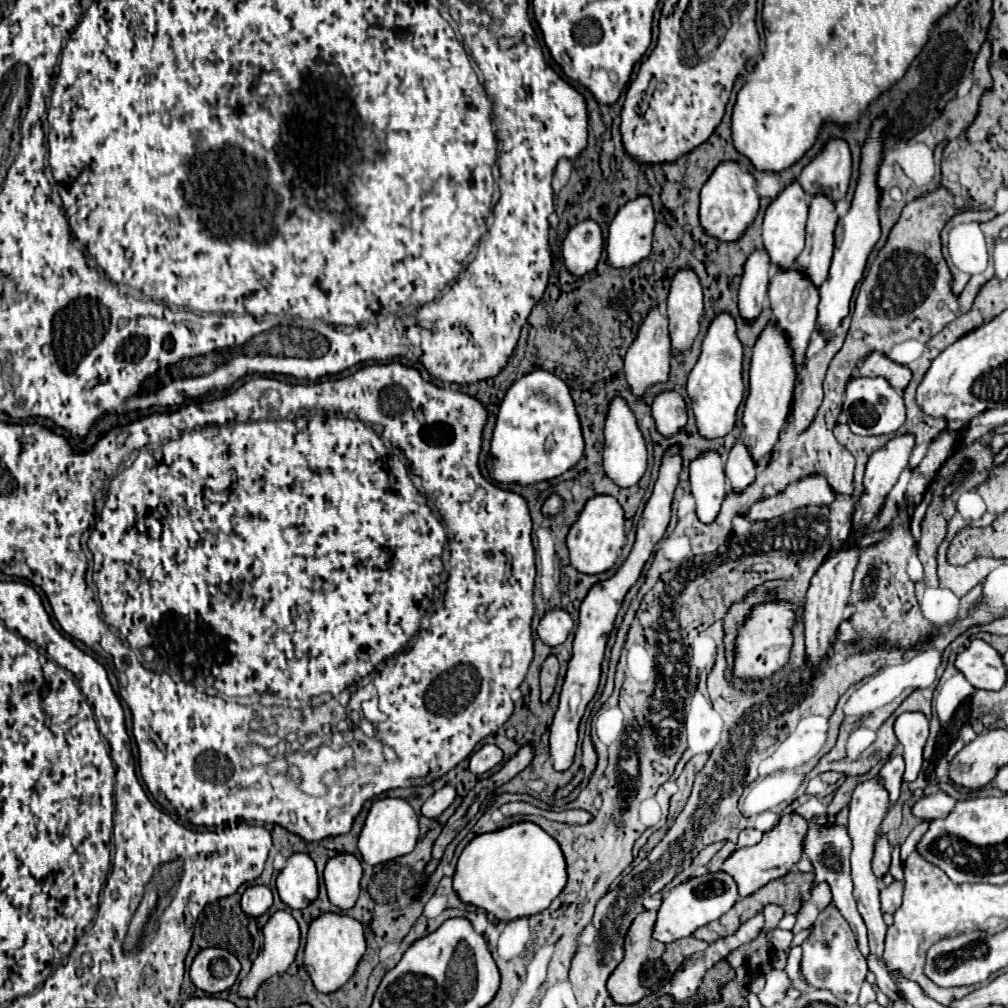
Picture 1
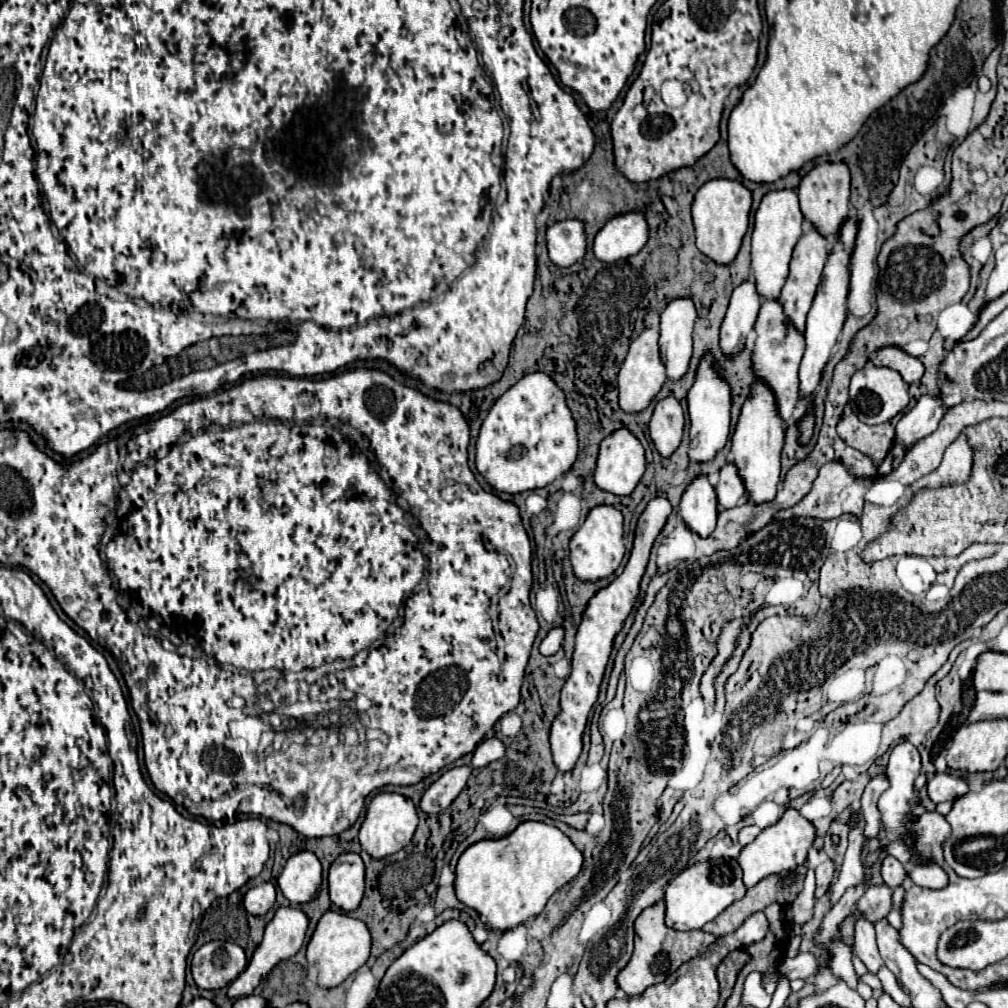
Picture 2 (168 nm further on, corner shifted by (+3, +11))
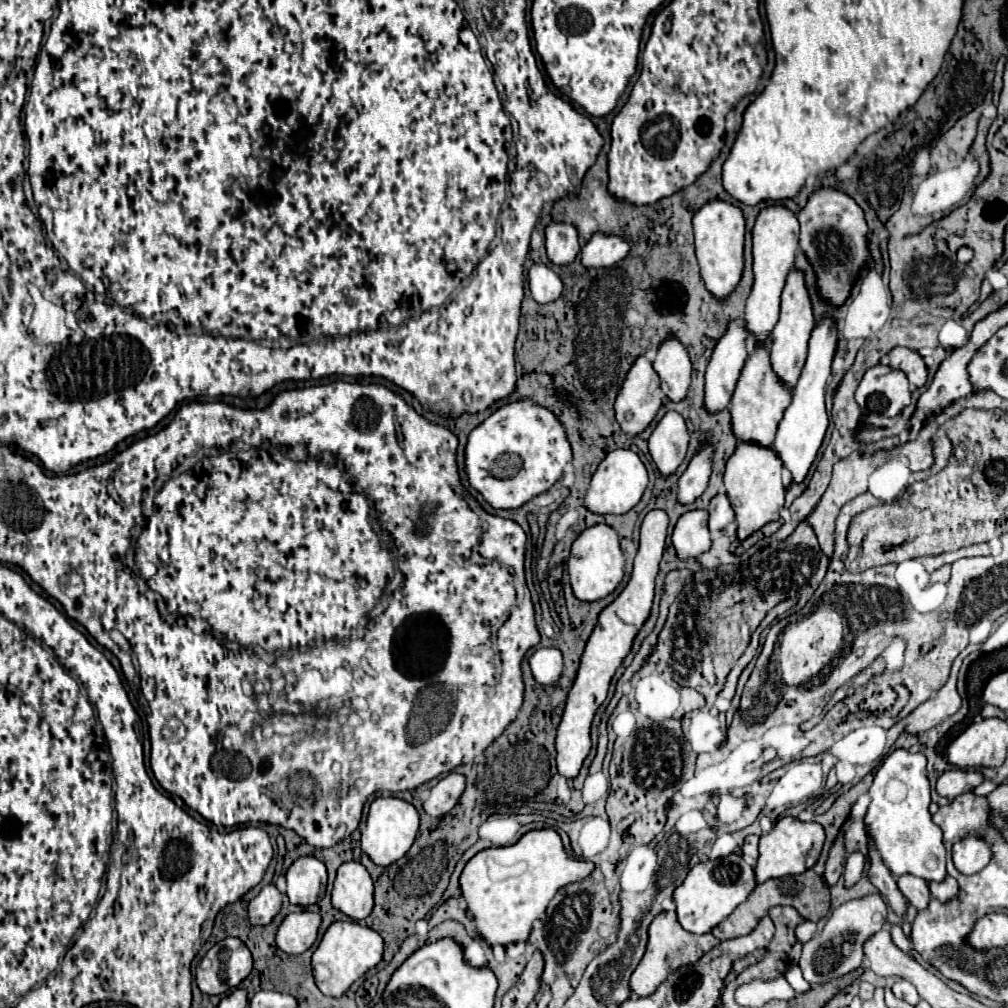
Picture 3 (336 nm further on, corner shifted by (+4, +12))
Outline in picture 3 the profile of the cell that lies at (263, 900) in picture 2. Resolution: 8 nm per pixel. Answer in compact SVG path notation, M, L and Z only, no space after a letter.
M266 885L248 905L252 925L268 925L282 909L282 893L274 885Z

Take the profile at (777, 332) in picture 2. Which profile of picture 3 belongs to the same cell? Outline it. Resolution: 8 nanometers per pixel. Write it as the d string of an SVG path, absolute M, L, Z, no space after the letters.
M768 343L766 345L758 345L750 359L746 361L742 375L738 379L732 403L730 403L730 429L736 437L738 443L756 443L762 447L772 447L774 435L776 435L776 427L784 415L784 409L788 407L788 403L792 401L792 393L790 389L774 375L772 367L770 367L770 359L768 359Z

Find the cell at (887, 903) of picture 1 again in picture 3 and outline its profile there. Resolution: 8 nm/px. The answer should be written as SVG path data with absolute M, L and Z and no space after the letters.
M868 895L864 899L852 899L836 907L822 929L812 941L804 943L804 951L800 957L800 969L804 979L810 985L828 983L830 979L838 979L850 971L856 971L864 961L864 943L884 927L886 923L886 903L880 895Z

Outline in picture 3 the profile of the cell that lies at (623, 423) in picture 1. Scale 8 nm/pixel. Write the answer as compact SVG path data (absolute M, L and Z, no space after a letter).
M616 449L616 451L610 451L606 455L606 459L598 465L594 477L592 477L592 483L588 487L588 493L586 493L586 501L584 501L584 507L592 513L598 513L598 515L624 515L628 513L632 507L638 505L638 501L642 499L644 495L644 489L648 485L648 473L646 473L646 467L644 463L640 461L640 457L630 451L630 449Z

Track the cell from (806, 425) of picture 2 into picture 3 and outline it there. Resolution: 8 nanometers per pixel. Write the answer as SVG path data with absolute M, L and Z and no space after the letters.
M824 319L812 331L806 365L794 389L792 403L786 407L784 419L778 425L776 441L774 441L774 451L776 455L780 455L780 461L790 471L792 483L802 483L806 479L828 429L828 413L826 413L824 395L826 395L826 383L830 377L830 365L832 365L834 353L836 353L836 327L830 319Z

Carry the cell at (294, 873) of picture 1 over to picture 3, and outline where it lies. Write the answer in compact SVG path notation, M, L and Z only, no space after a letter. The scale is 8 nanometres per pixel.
M300 857L296 859L288 873L286 873L286 881L288 881L288 899L292 905L314 905L320 897L320 893L326 889L326 867L322 861L318 861L316 857Z

